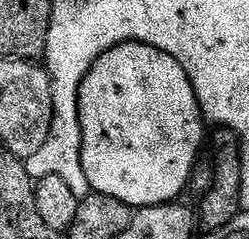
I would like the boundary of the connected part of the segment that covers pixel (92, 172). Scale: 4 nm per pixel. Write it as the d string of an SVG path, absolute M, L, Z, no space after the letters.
M133 40L130 44L116 44L107 54L103 54L87 70L87 78L79 86L79 118L81 119L81 161L83 162L83 174L87 174L87 182L93 192L107 194L111 198L119 198L119 202L128 204L130 208L150 208L156 204L172 204L178 199L177 196L183 193L189 187L189 175L203 152L203 145L207 140L207 121L201 111L195 90L191 86L191 78L187 78L187 70L179 66L171 54L159 50L155 46L140 44L139 41Z

